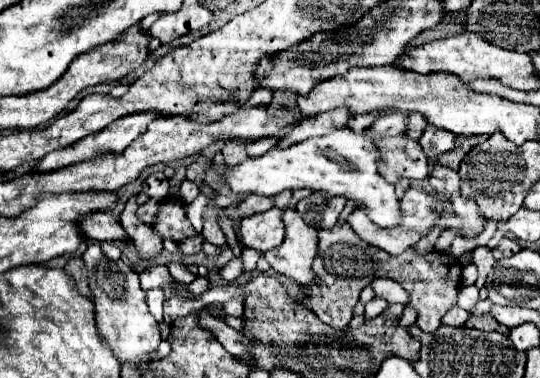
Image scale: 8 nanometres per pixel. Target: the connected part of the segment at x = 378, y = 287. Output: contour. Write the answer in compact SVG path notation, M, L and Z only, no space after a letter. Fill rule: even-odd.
M375 280L371 284L371 288L375 290L375 296L385 298L387 302L401 302L407 304L407 292L393 280Z

